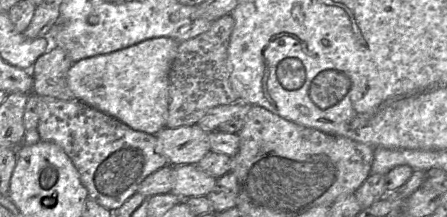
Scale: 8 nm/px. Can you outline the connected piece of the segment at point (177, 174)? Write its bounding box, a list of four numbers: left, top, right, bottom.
[172,164,217,200]

